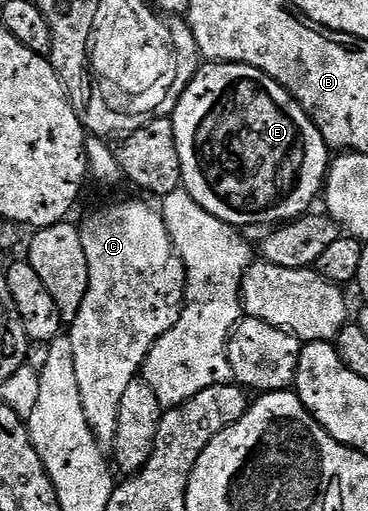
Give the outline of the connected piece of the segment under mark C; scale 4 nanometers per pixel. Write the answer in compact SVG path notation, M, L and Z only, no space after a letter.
M114 203L111 207L102 207L99 211L92 212L83 223L80 223L80 230L84 241L84 257L88 257L88 293L84 293L84 305L80 305L80 313L76 313L76 321L69 324L68 342L76 365L76 385L80 385L80 401L84 405L84 417L88 419L88 425L99 444L103 448L110 449L113 448L118 428L120 401L128 385L132 385L139 378L144 361L154 342L164 333L168 333L168 329L172 329L176 321L180 321L182 304L186 301L186 271L175 256L174 243L170 239L161 214L155 208L153 211L146 203Z

